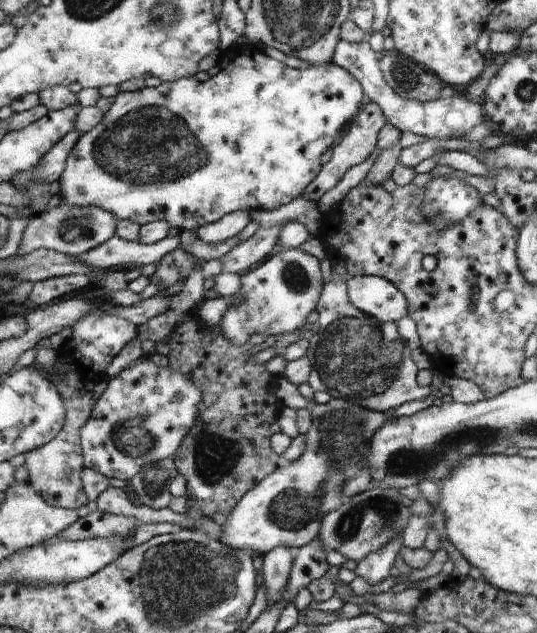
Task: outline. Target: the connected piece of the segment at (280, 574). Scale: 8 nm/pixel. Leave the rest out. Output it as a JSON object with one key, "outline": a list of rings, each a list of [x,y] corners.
{"outline":[[[277,547],[275,551],[269,551],[263,555],[263,586],[267,591],[267,607],[271,609],[281,601],[285,595],[285,587],[289,583],[289,573],[291,573],[294,551],[289,547]]]}

